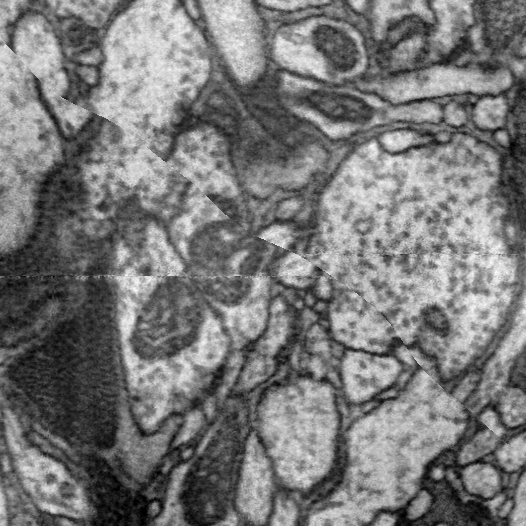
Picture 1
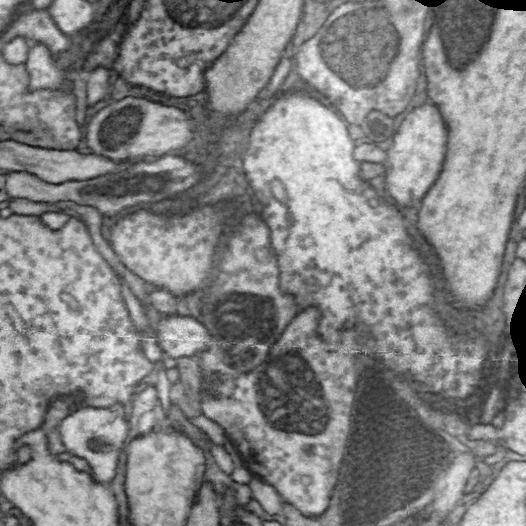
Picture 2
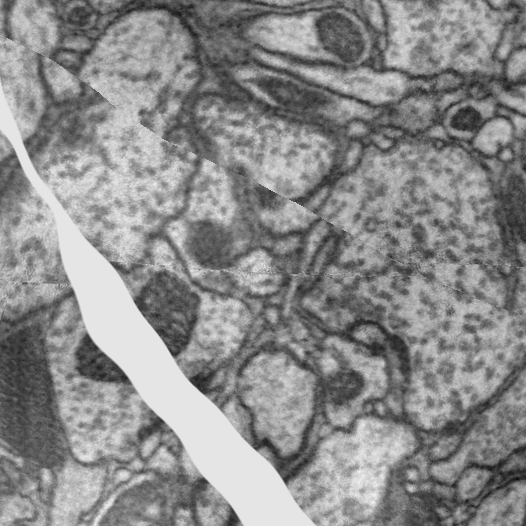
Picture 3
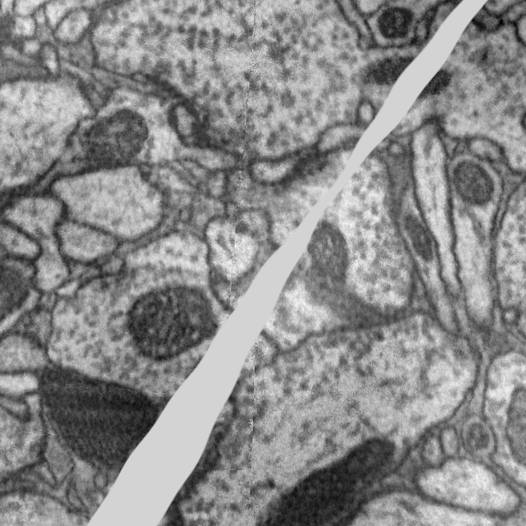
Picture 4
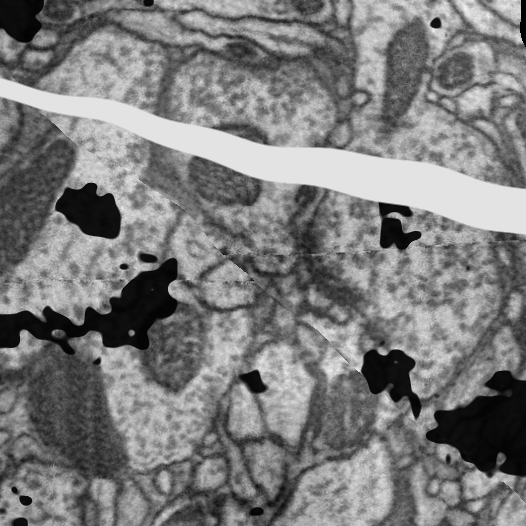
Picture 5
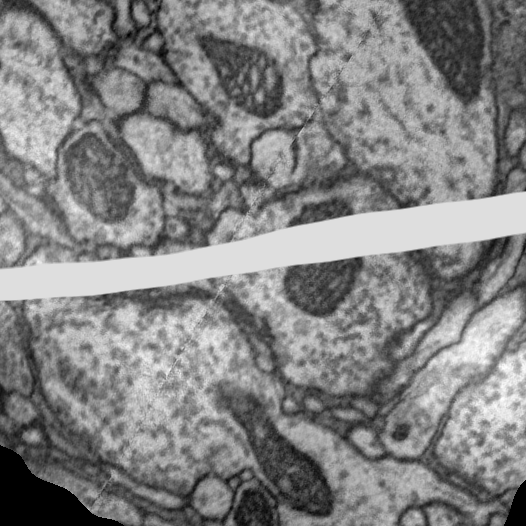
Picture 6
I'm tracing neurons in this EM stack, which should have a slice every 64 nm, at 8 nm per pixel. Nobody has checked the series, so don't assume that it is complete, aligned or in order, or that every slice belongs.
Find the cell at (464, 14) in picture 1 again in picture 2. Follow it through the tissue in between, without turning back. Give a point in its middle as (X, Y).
(46, 119)

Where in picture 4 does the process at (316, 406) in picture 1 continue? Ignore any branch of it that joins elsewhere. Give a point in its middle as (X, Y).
(117, 199)

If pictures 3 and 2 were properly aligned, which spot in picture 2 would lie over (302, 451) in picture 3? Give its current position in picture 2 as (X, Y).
(138, 520)

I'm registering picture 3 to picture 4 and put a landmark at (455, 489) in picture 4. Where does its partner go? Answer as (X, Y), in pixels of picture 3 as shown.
(27, 29)

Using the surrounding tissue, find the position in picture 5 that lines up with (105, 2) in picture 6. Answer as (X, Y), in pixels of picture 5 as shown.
(200, 510)

